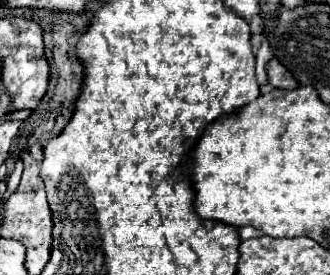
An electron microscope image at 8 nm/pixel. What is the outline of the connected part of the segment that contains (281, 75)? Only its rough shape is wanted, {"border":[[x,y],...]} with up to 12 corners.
{"border":[[278,59],[266,65],[268,81],[278,89],[296,89],[298,81]]}

